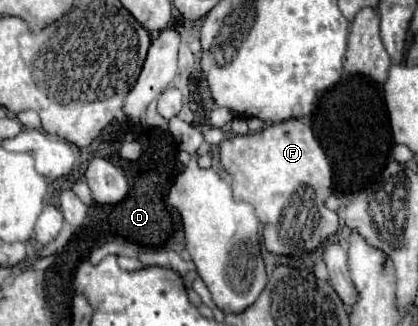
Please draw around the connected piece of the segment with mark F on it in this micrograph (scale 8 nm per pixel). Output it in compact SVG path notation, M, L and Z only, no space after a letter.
M306 118L289 119L279 124L271 124L261 132L247 136L233 136L221 142L221 164L231 174L235 202L247 202L255 206L259 224L263 226L265 248L271 254L297 258L307 252L315 252L327 238L339 230L337 212L325 206L325 200L333 192L333 162L321 148L319 140Z

